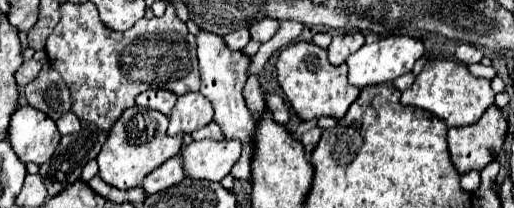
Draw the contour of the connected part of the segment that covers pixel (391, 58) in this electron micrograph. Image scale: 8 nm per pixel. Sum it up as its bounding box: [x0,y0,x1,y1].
[347,35,423,89]

